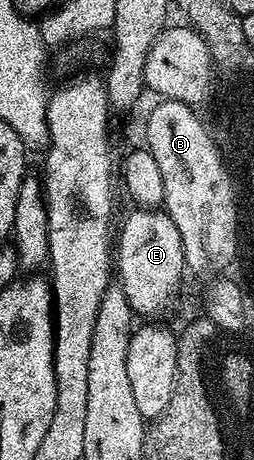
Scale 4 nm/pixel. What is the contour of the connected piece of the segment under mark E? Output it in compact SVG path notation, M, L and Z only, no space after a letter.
M136 207L123 220L123 229L117 232L117 251L113 256L113 264L117 269L117 283L125 290L125 298L129 298L129 306L136 317L159 318L159 315L172 307L173 301L180 295L179 283L183 280L185 265L183 263L183 243L177 225L165 210L159 208Z

